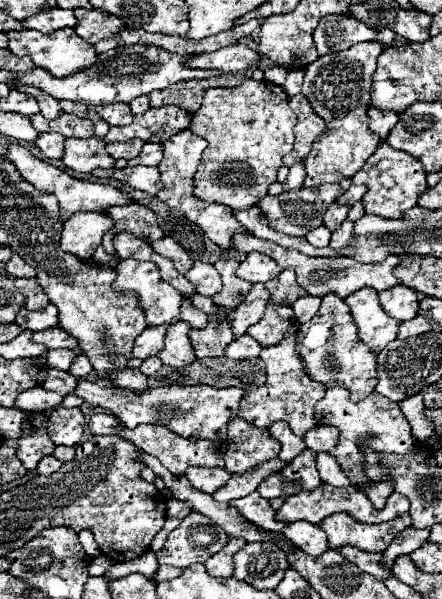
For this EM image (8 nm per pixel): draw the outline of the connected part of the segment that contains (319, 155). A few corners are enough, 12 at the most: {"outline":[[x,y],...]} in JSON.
{"outline":[[380,42],[304,68],[302,94],[328,130],[308,188],[342,184],[374,154],[368,106]]}

